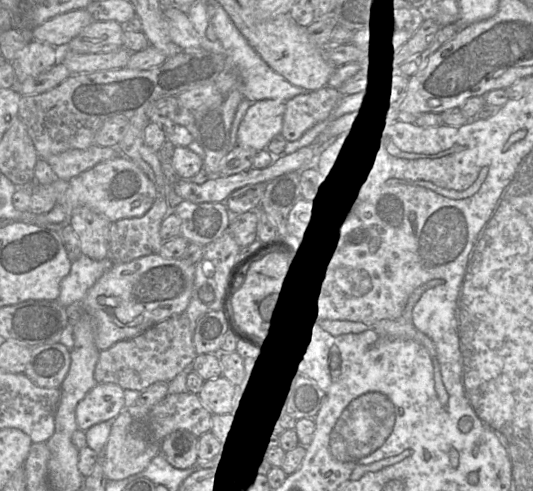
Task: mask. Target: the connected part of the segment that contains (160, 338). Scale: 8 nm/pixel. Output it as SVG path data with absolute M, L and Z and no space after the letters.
M183 312L164 319L134 338L121 340L110 348L101 350L94 370L94 378L97 383L114 383L124 390L141 392L156 382L171 382L185 367L192 364L196 356L190 320Z

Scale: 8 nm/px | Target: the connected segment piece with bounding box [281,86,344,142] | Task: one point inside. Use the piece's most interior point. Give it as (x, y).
(302, 112)

